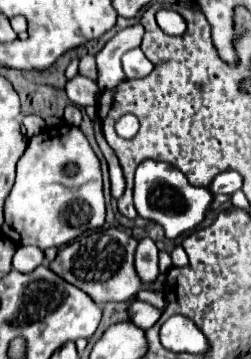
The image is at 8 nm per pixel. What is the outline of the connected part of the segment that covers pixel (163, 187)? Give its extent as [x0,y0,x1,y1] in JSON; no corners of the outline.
[134,160,214,240]

